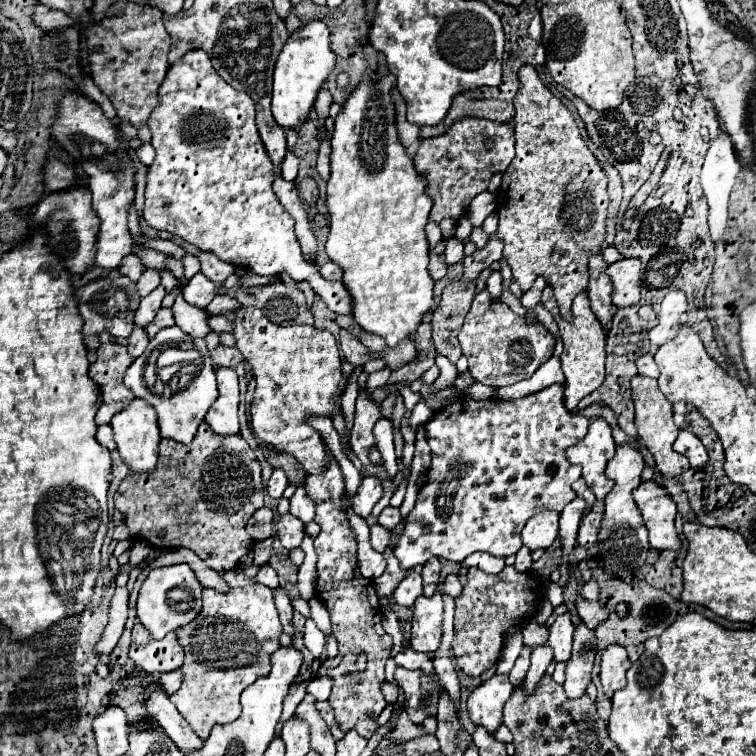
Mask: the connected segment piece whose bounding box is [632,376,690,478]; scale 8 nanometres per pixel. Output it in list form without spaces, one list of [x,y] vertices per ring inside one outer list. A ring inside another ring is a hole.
[[[634,376],[632,378],[632,400],[636,406],[636,428],[640,434],[640,442],[650,450],[650,454],[656,460],[656,468],[664,478],[676,478],[682,472],[690,468],[688,460],[672,450],[672,444],[678,436],[678,428],[672,420],[672,404],[666,400],[666,396],[660,392],[658,382],[654,378],[646,376]]]

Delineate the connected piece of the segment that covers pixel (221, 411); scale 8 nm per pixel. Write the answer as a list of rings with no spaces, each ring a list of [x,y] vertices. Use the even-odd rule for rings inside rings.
[[[216,368],[216,378],[218,378],[220,396],[208,410],[206,422],[210,424],[210,428],[216,434],[232,436],[232,434],[240,432],[240,426],[238,426],[238,404],[240,404],[238,376],[232,368]]]

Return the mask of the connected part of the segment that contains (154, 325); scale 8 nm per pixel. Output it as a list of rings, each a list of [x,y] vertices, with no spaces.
[[[160,308],[160,312],[158,312],[158,316],[144,328],[146,330],[146,334],[148,334],[148,338],[152,338],[152,336],[156,336],[162,328],[168,328],[168,326],[174,326],[174,318],[172,318],[172,310],[170,308]]]

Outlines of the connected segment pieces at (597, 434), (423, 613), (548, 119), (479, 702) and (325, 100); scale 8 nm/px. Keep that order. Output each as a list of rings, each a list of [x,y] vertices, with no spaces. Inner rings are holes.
[[[594,418],[584,440],[566,450],[566,458],[572,464],[582,466],[582,478],[594,490],[598,502],[604,502],[606,494],[612,490],[612,480],[606,478],[604,468],[614,456],[616,444],[612,430],[604,418]]]
[[[436,592],[432,598],[420,596],[414,604],[414,622],[412,622],[412,638],[410,648],[414,652],[436,652],[442,638],[442,596]]]
[[[522,66],[518,72],[520,90],[514,98],[516,126],[516,156],[502,174],[502,184],[496,194],[498,230],[496,236],[504,242],[504,258],[512,268],[514,280],[526,292],[534,280],[542,276],[552,288],[564,320],[572,322],[572,300],[588,288],[588,258],[602,252],[606,238],[606,208],[608,208],[608,178],[586,146],[572,112],[540,82],[534,66]]]
[[[494,674],[488,682],[480,684],[468,698],[468,714],[476,726],[484,726],[494,734],[502,724],[502,710],[512,696],[514,686],[508,676]]]
[[[322,88],[322,90],[318,92],[316,104],[314,104],[314,108],[316,108],[316,114],[318,114],[320,122],[324,122],[324,120],[328,118],[328,108],[330,108],[330,104],[332,104],[332,96],[330,96],[330,92],[328,92],[326,88]]]

